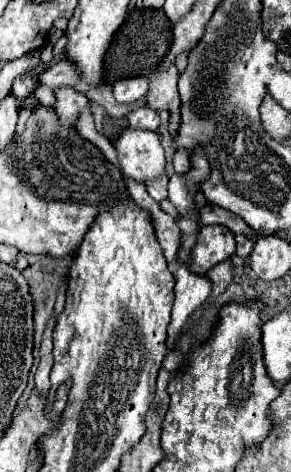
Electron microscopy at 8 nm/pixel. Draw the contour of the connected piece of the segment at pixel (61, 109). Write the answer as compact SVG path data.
M69 87L57 89L57 105L55 105L55 111L59 115L61 125L75 129L75 119L79 115L79 111L83 107L89 107L89 105L91 105L89 99L85 99L85 95L81 95L77 91L69 91Z

